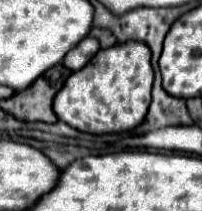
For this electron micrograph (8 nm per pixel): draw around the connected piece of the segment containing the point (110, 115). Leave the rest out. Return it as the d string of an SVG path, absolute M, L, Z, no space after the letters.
M123 42L99 50L81 70L73 72L57 92L53 110L59 120L81 132L107 134L139 126L151 104L151 50L143 42Z

